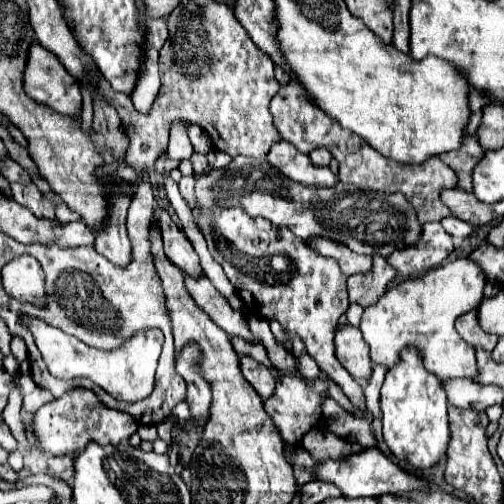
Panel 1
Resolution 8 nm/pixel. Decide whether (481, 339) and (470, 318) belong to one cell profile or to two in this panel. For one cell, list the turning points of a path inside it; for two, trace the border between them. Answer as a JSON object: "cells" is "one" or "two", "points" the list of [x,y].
{"cells":"one","points":[[471,330]]}

